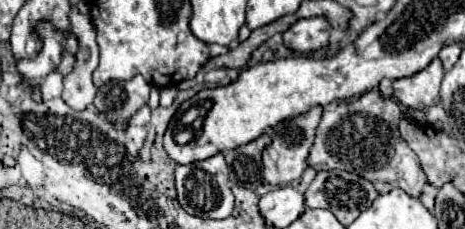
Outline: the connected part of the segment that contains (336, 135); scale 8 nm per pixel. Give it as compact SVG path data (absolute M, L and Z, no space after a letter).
M377 89L367 91L361 95L361 99L355 99L351 103L337 103L335 107L329 107L323 111L323 117L315 129L315 141L311 147L311 153L307 157L309 167L313 167L317 173L325 169L343 169L355 175L365 177L375 185L379 193L387 193L393 187L403 189L411 197L419 197L423 191L423 185L427 183L423 169L419 167L417 155L409 149L409 145L399 135L399 119L401 119L401 107L393 99L381 97Z

